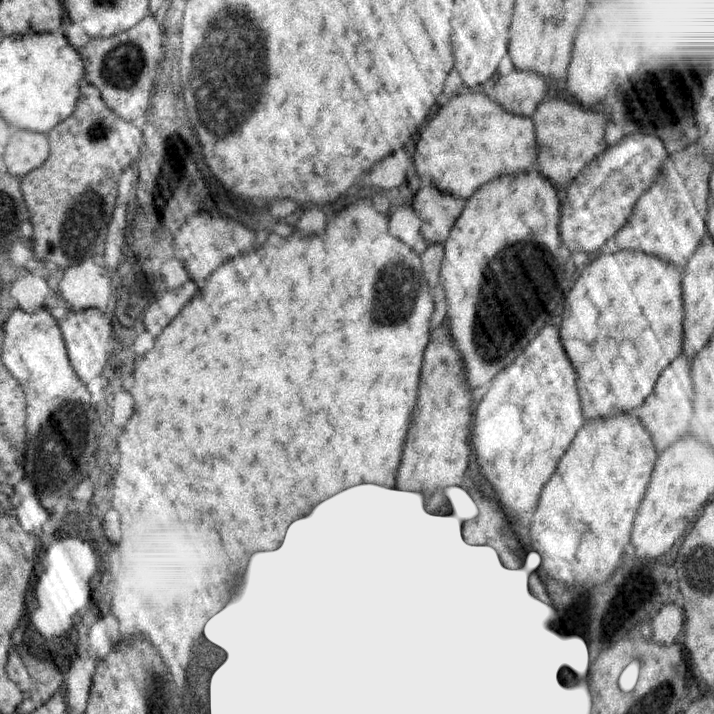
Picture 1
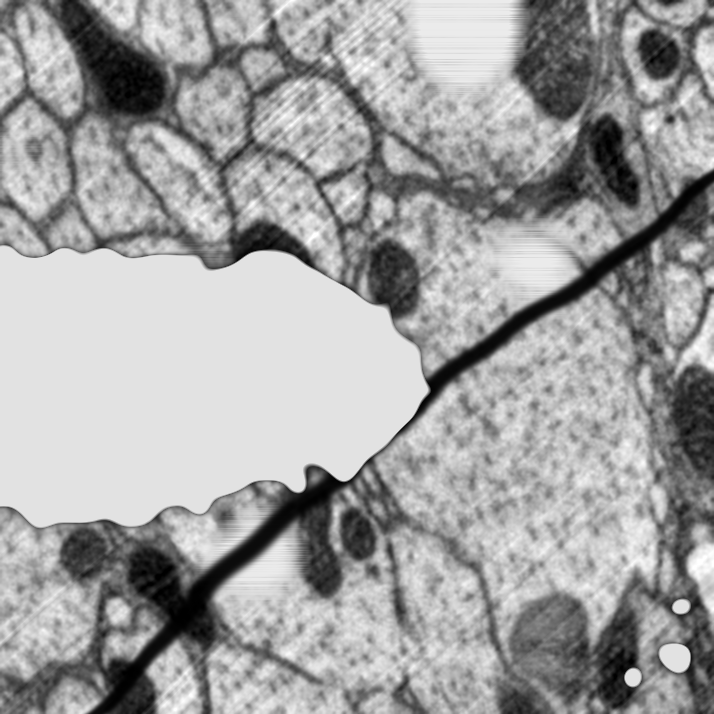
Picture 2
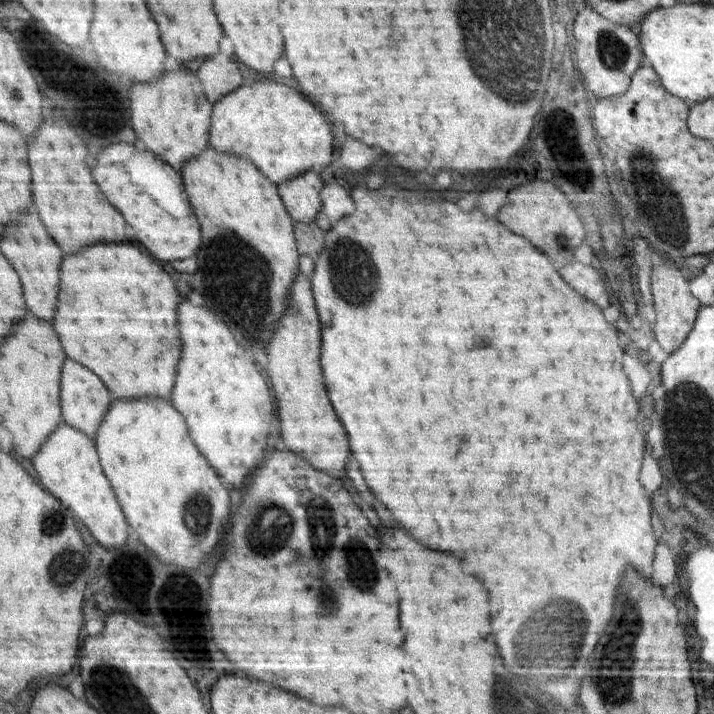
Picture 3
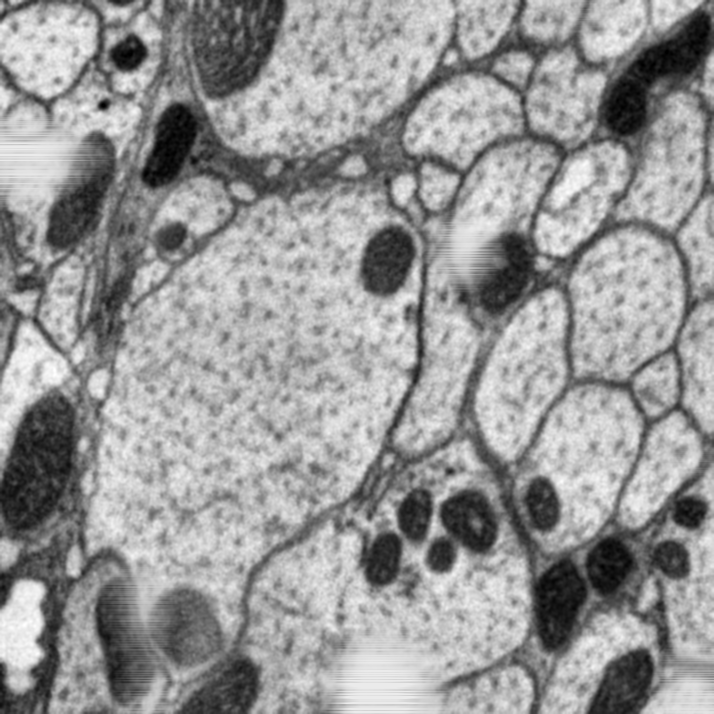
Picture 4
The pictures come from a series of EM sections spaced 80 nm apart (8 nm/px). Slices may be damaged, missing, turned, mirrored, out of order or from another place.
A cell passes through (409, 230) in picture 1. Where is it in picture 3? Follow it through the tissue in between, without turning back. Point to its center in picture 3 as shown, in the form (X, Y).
(336, 202)

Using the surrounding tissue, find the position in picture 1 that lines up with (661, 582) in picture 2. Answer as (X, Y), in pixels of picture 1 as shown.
(110, 606)

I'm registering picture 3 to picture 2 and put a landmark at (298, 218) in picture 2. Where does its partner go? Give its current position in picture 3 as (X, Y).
(256, 227)

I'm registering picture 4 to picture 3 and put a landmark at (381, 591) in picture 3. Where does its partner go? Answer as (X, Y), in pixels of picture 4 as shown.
(361, 589)

